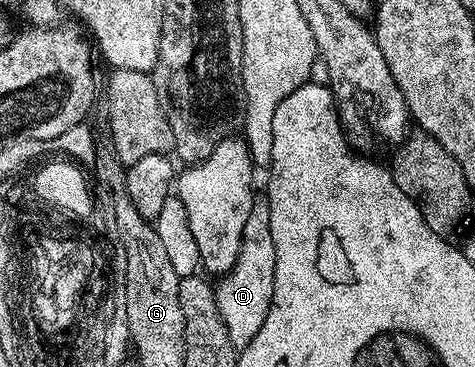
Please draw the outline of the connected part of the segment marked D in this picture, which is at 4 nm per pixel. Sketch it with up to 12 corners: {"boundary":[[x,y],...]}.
{"boundary":[[269,205],[249,209],[233,269],[214,288],[236,349],[273,301]]}

